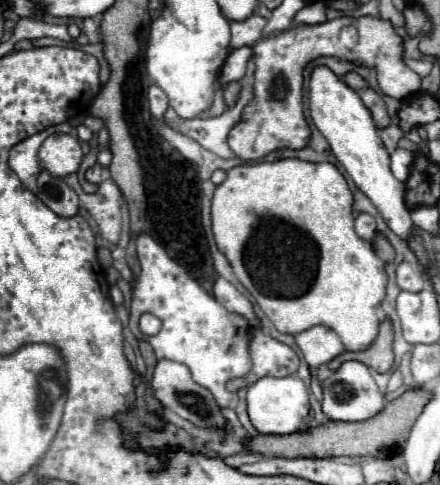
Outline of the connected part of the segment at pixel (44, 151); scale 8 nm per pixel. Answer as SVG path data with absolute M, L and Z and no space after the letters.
M65 133L49 135L39 149L39 159L45 171L49 171L51 175L67 177L71 173L77 173L81 165L83 159L81 143L79 139Z

